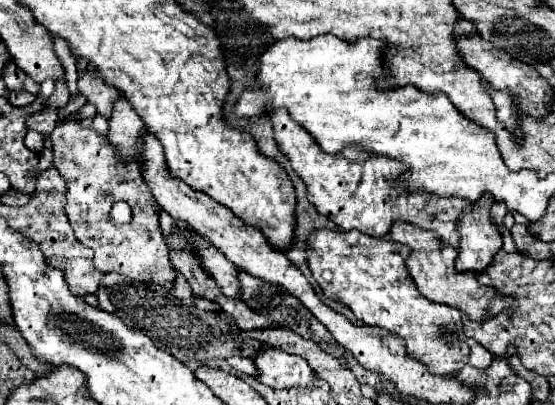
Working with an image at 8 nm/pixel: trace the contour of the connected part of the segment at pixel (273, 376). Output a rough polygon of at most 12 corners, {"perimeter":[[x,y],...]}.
{"perimeter":[[279,348],[255,356],[257,380],[271,388],[309,386],[307,360]]}

